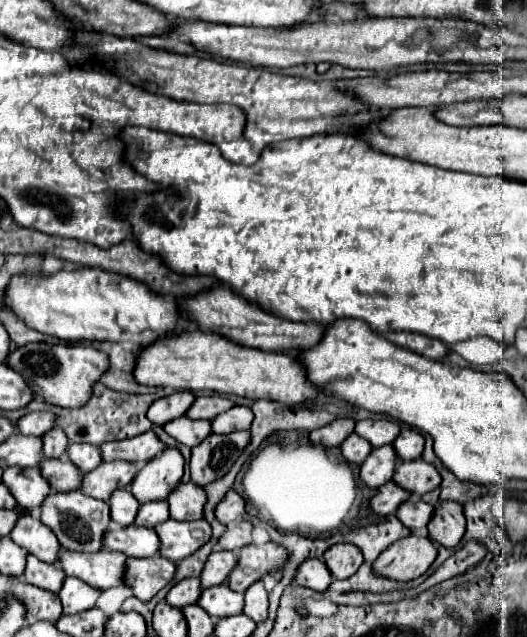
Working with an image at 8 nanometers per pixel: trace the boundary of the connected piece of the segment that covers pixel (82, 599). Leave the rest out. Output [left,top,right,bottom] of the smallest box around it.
[59,577,99,615]

